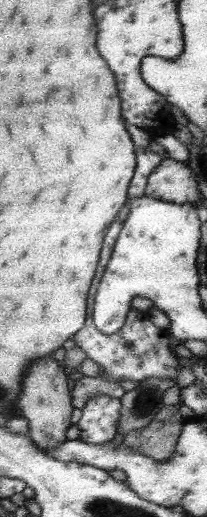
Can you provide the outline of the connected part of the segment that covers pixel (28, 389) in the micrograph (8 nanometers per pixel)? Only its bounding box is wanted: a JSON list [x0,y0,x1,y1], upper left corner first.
[18,355,76,449]

